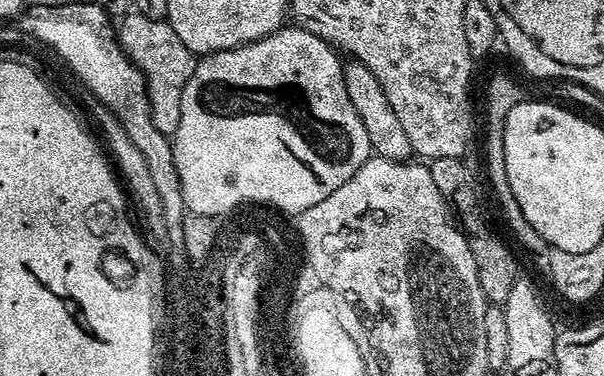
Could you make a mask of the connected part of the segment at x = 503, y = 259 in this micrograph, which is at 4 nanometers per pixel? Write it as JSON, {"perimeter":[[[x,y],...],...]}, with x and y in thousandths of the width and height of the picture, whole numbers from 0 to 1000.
{"perimeter":[[[728,418],[710,426],[709,441],[715,481],[722,481],[722,503],[728,503],[728,513],[737,524],[740,553],[755,574],[762,612],[772,628],[775,662],[781,662],[781,694],[788,694],[788,737],[795,737],[795,769],[806,809],[834,811],[841,801],[841,779],[848,779],[848,758],[854,758],[861,737],[858,699],[851,691],[843,652],[821,617],[811,614],[810,598],[805,596],[805,582],[791,553],[791,519],[785,511],[778,455],[768,436],[765,423]]]}

